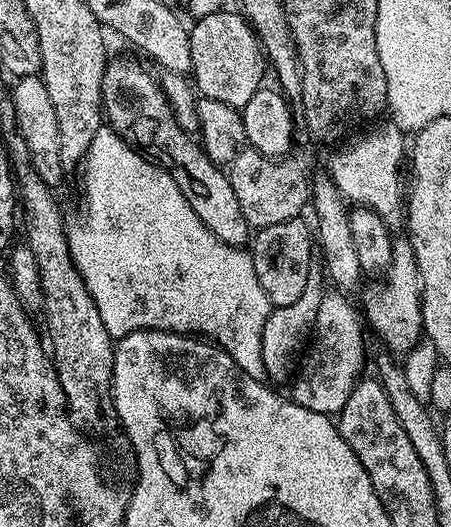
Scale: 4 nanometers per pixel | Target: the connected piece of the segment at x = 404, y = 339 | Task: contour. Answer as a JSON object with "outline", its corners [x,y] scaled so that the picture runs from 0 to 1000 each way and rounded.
{"outline":[[[905,455],[871,461],[871,491],[849,533],[856,535],[854,558],[809,581],[809,596],[827,617],[827,626],[856,649],[871,668],[909,666],[938,641],[933,617],[933,526],[925,514],[925,495]]]}

